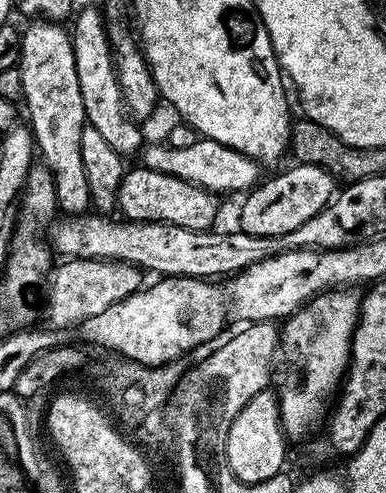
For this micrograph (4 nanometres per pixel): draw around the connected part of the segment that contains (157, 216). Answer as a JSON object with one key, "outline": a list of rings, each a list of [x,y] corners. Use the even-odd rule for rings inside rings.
{"outline":[[[142,166],[128,167],[123,173],[118,191],[117,208],[131,222],[161,222],[181,226],[185,230],[206,232],[212,227],[219,212],[220,197],[206,192],[196,184],[185,182],[173,174],[161,174]]]}

